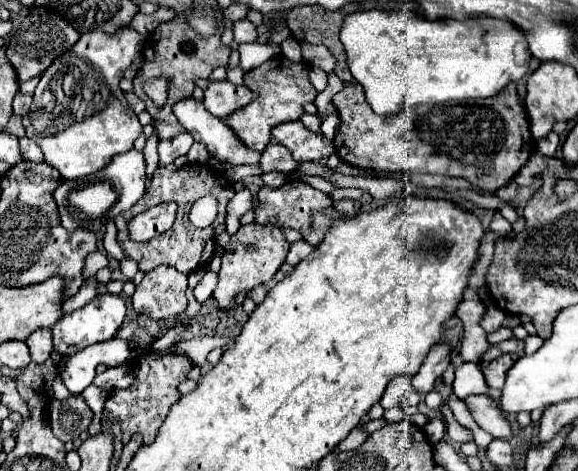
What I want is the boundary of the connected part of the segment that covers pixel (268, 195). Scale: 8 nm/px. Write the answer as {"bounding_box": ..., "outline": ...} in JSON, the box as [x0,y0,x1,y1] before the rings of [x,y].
{"bounding_box":[255,180,357,246],"outline":[[[289,180],[281,188],[263,186],[259,190],[259,194],[257,194],[257,200],[259,200],[259,206],[255,208],[255,222],[259,222],[259,224],[275,222],[275,224],[281,224],[285,228],[299,230],[303,240],[309,242],[311,246],[317,246],[323,240],[323,236],[329,230],[329,226],[331,226],[331,218],[325,214],[325,208],[333,206],[341,216],[355,214],[355,212],[349,212],[349,208],[357,208],[355,204],[347,206],[345,202],[333,202],[327,194],[315,190],[313,186],[309,186],[309,184],[301,182],[301,180]]]}

